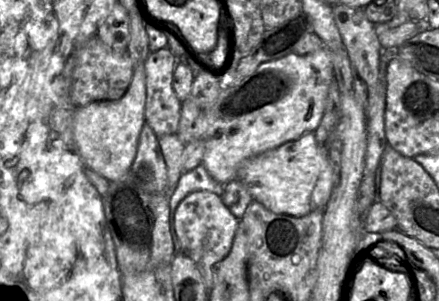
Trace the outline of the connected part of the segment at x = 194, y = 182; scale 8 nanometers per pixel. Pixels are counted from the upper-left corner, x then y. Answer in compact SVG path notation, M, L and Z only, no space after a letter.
M203 164L198 165L196 168L190 171L183 172L176 187L172 192L170 192L169 195L169 224L172 238L173 235L177 236L175 232L174 217L175 211L181 200L194 191L209 191L221 197L223 187L224 185L217 182L209 174Z

